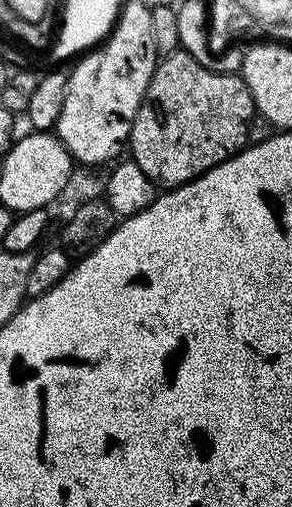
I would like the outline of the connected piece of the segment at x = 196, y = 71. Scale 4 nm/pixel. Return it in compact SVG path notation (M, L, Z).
M178 51L165 56L162 56L157 62L157 70L151 75L151 83L147 87L145 97L141 100L139 111L133 120L133 126L129 132L127 149L130 149L132 160L139 163L139 168L142 169L143 175L147 175L147 179L151 179L162 190L177 189L181 185L185 185L189 181L194 181L196 177L201 177L207 170L214 169L219 163L223 163L229 157L234 157L246 148L249 141L249 121L255 115L253 96L247 87L244 77L236 73L216 73L207 67L203 67L190 55L184 51Z

